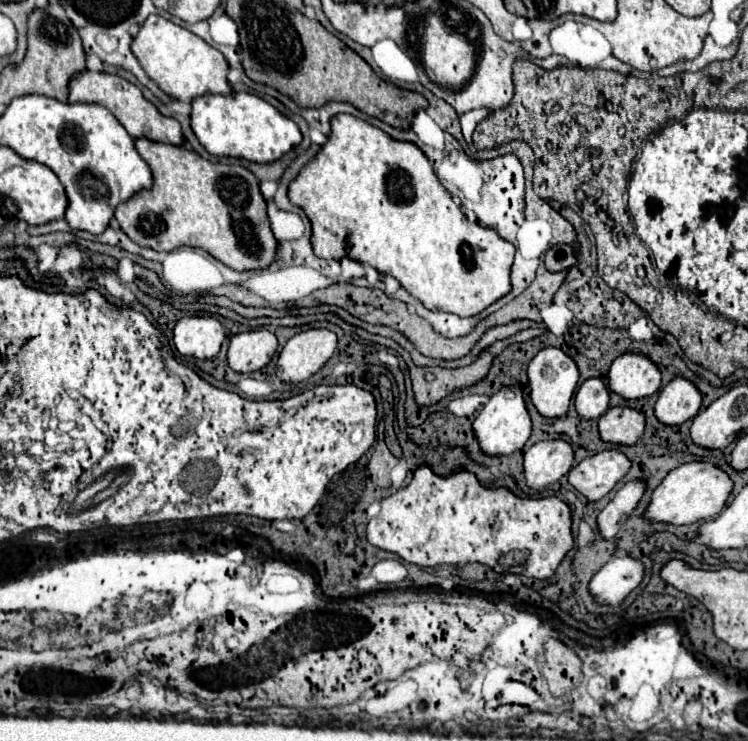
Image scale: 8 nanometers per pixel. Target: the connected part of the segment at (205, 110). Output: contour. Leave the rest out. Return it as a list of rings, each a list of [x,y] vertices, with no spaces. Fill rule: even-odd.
[[[232,92],[232,96],[198,96],[192,100],[192,130],[200,144],[214,156],[244,158],[258,164],[280,160],[286,152],[302,142],[300,128],[274,106],[248,92]]]

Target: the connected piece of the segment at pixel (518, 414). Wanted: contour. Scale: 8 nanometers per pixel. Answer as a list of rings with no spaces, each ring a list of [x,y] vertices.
[[[502,388],[500,392],[492,394],[490,400],[484,404],[482,412],[478,414],[478,418],[474,420],[472,430],[480,444],[480,450],[488,456],[508,456],[516,450],[522,450],[522,446],[530,438],[530,430],[532,430],[532,422],[530,422],[530,414],[528,414],[524,398],[522,398],[522,390],[520,388]]]

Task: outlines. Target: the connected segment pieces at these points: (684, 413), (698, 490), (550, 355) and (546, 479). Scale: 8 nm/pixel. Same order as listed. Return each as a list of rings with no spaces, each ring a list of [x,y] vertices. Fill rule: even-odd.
[[[674,378],[660,392],[654,406],[654,416],[658,418],[660,424],[678,426],[686,420],[692,420],[698,414],[700,406],[702,396],[698,388],[684,378]]]
[[[688,462],[668,472],[666,478],[656,486],[642,518],[648,520],[650,524],[664,522],[674,526],[688,526],[698,520],[714,518],[716,514],[720,514],[730,492],[732,492],[732,480],[728,478],[728,474],[724,474],[722,470],[718,470],[708,462]]]
[[[544,348],[540,350],[532,362],[528,364],[528,388],[530,388],[530,400],[536,406],[536,410],[544,418],[560,418],[568,412],[570,400],[574,396],[578,384],[578,368],[576,362],[566,356],[558,348]]]
[[[548,440],[530,446],[524,452],[524,476],[532,490],[542,490],[558,482],[574,464],[574,454],[568,442]]]

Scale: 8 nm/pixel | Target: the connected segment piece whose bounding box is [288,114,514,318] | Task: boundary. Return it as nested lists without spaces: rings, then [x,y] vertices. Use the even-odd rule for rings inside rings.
[[[350,114],[332,118],[328,142],[320,154],[300,170],[298,178],[292,180],[288,196],[310,218],[316,256],[326,260],[350,258],[360,264],[370,264],[380,274],[394,276],[400,286],[428,310],[452,312],[460,318],[478,316],[512,290],[510,268],[514,262],[514,246],[502,240],[492,228],[470,222],[464,216],[416,144],[396,142],[360,118]]]

